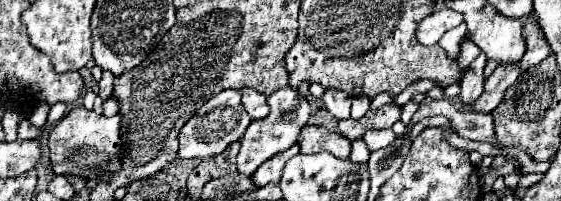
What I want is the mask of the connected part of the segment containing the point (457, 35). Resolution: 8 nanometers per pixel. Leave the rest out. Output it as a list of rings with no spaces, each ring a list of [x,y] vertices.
[[[463,22],[458,27],[446,32],[438,44],[445,49],[451,59],[457,59],[465,34],[466,24]]]

